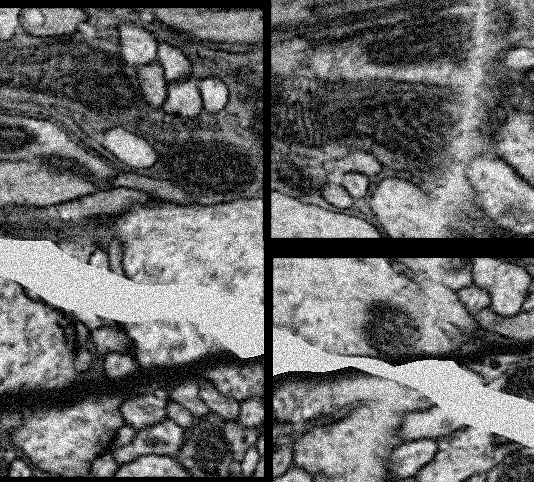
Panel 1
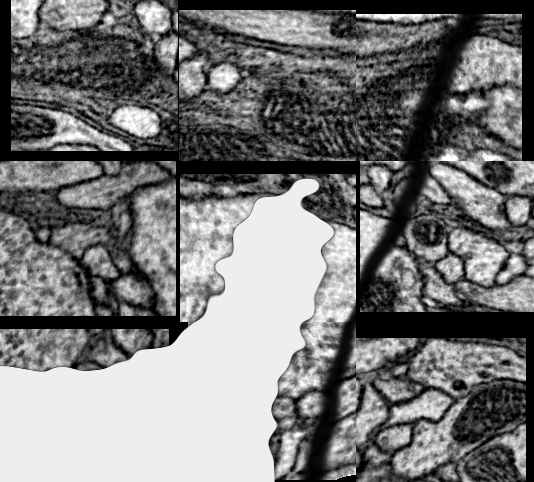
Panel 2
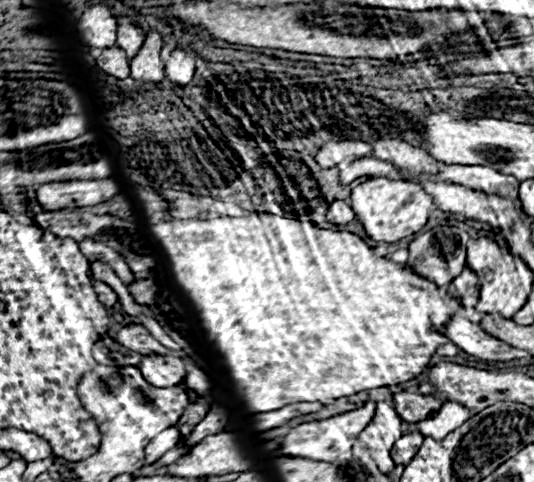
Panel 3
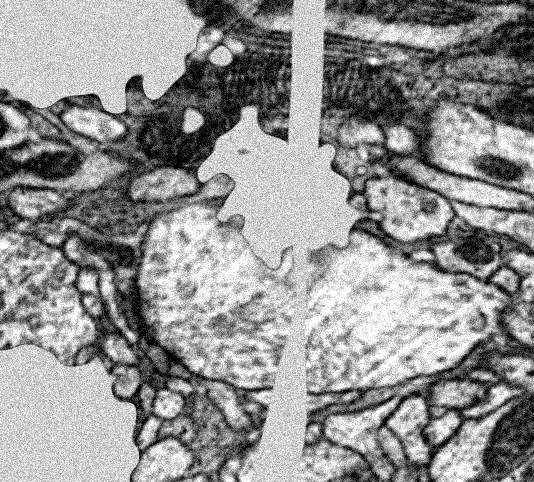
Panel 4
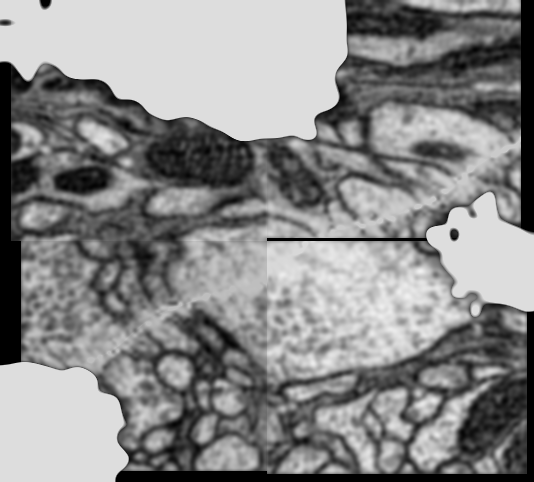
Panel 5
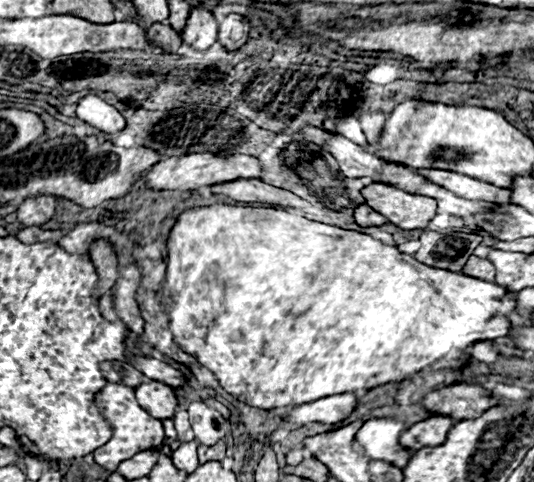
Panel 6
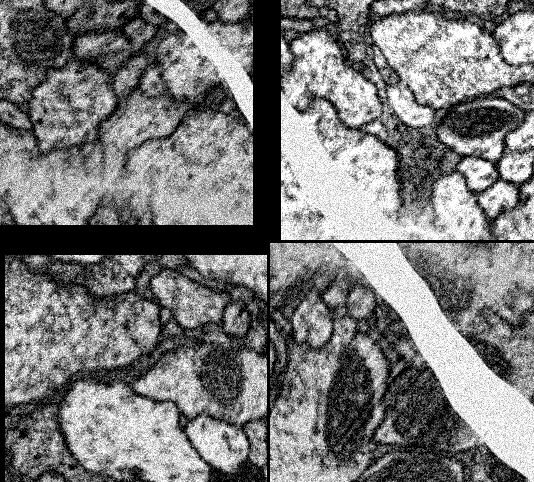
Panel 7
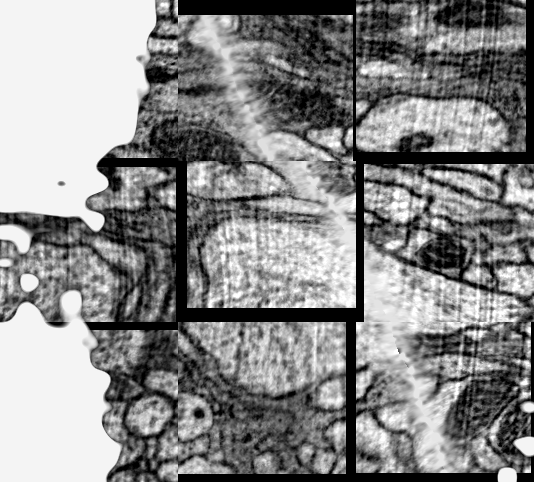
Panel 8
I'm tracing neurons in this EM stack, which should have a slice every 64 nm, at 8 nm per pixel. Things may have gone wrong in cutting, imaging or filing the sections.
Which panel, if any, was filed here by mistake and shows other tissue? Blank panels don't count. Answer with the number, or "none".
7

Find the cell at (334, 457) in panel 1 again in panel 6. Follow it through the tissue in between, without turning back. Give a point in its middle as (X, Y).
(333, 449)

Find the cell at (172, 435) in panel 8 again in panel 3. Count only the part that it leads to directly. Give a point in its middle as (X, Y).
(197, 381)

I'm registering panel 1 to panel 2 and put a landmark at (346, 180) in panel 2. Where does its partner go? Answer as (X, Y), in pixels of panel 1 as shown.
(325, 165)

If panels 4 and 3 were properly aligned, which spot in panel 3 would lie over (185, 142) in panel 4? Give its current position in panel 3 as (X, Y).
(168, 162)

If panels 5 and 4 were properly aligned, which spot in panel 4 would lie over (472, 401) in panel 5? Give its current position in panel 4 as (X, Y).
(493, 423)

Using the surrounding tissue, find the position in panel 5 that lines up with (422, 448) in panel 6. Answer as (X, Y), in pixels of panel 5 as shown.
(423, 420)

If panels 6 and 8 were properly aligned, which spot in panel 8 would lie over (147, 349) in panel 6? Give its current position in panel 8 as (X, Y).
(156, 357)

